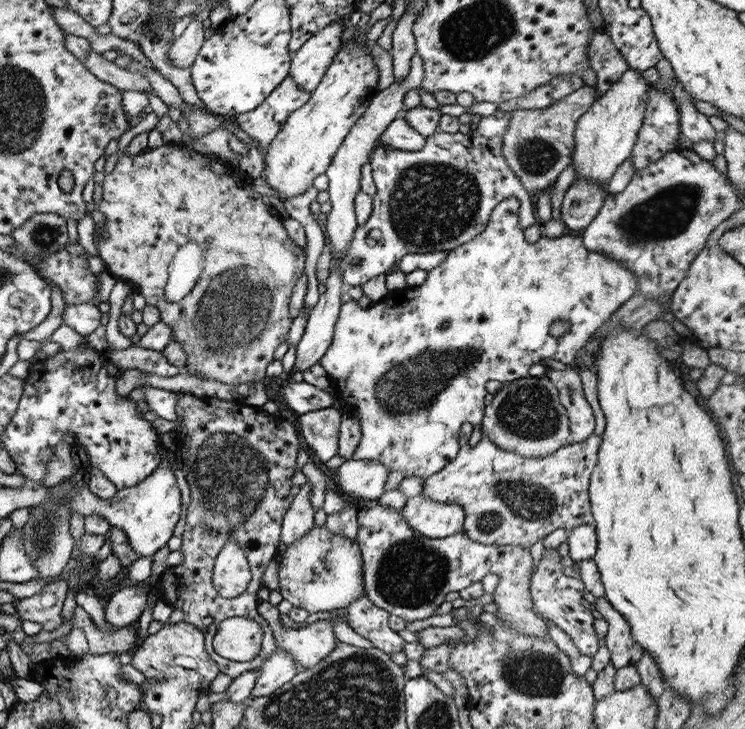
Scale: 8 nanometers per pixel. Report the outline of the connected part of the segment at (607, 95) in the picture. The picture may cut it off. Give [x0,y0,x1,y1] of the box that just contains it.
[572,67,651,190]

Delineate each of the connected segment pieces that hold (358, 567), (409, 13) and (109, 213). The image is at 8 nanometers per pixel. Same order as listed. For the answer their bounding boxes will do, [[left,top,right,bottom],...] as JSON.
[[278,525,365,614],[389,7,417,82],[93,144,306,385]]

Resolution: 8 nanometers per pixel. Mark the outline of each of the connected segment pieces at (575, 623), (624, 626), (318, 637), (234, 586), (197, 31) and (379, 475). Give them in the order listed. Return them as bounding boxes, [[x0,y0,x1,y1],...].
[[530,548,599,655],[594,597,645,670],[259,601,339,670],[213,534,252,599],[168,21,204,68],[333,460,389,501]]

